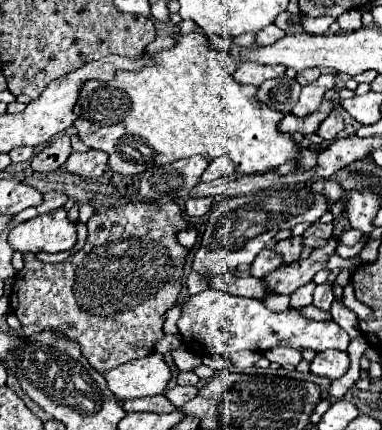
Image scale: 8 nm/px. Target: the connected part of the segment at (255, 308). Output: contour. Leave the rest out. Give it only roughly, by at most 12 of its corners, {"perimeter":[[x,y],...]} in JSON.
{"perimeter":[[219,289],[191,295],[177,323],[195,355],[339,349],[335,321]]}

